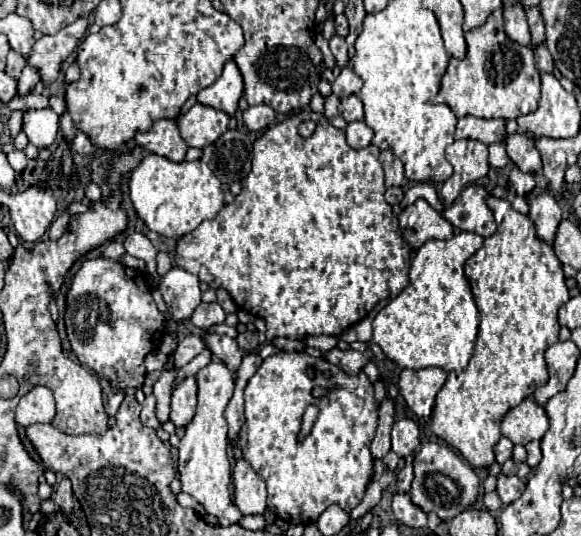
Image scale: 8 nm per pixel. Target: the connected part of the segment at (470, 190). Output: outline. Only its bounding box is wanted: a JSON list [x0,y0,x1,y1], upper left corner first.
[442,184,496,238]

